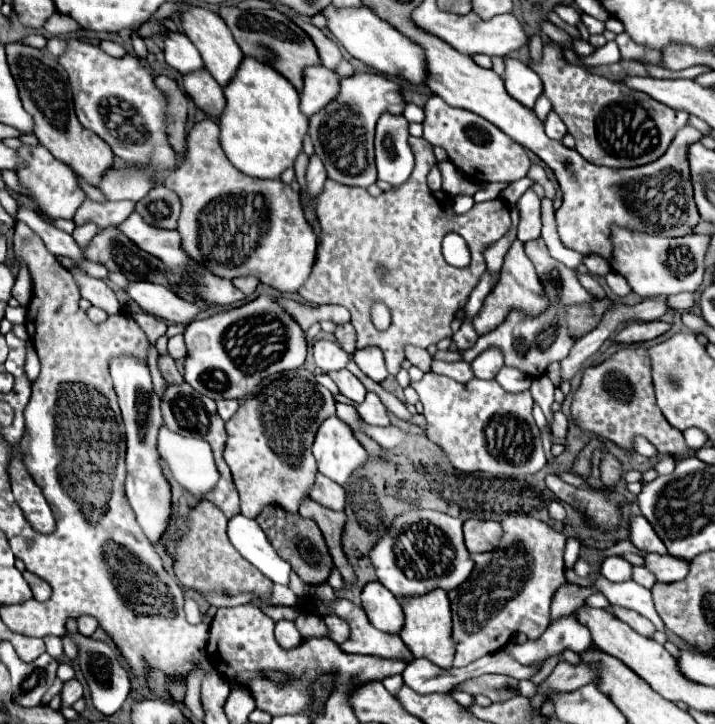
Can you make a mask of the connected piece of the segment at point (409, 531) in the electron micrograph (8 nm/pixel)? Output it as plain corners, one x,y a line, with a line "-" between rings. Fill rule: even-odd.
431,509
399,513
387,527
387,533
369,551
377,579
397,599
425,595
433,589
451,591
453,587
459,587
473,569
473,561
463,543
461,525
461,519

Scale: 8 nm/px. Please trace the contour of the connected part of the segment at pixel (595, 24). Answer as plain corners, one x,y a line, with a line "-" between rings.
581,15
581,19
583,19
583,23
585,23
585,27
589,29
589,33
603,33
605,31
605,23
603,21
599,21
599,19
595,19
595,17
591,17
591,15

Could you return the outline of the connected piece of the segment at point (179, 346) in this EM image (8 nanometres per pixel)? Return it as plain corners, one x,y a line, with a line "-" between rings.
175,335
169,339
169,355
173,359
183,359
187,355
187,347
183,341
183,335

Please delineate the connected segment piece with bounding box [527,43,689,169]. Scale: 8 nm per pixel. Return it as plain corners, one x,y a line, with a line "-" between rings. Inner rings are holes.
547,43
543,47
541,63
529,59
527,65
541,77
545,97
573,135
577,143
575,149
589,163
613,169
647,165
659,159
667,151
675,133
687,125
687,111
663,107
649,95
629,89
625,83
593,75
585,67
569,63
563,57
563,49
557,45

